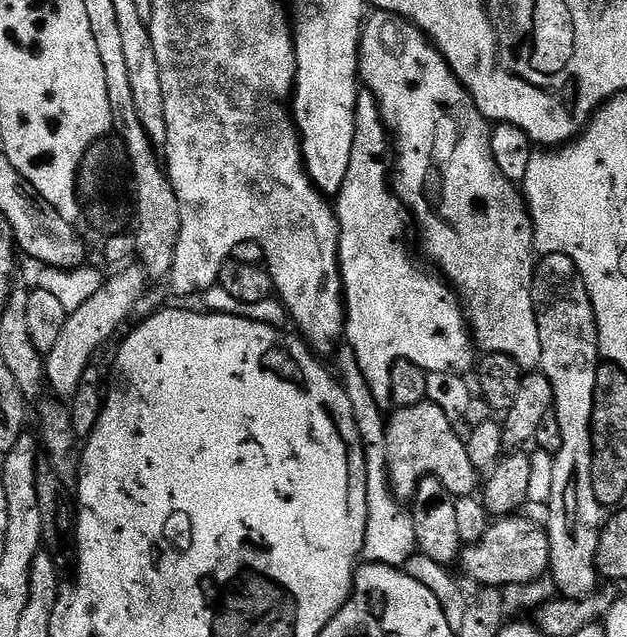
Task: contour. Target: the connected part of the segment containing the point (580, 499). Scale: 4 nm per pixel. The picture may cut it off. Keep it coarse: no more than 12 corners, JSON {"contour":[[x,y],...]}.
{"contour":[[562,255],[533,268],[553,456],[549,570],[567,599],[599,587],[591,486],[595,309]]}

